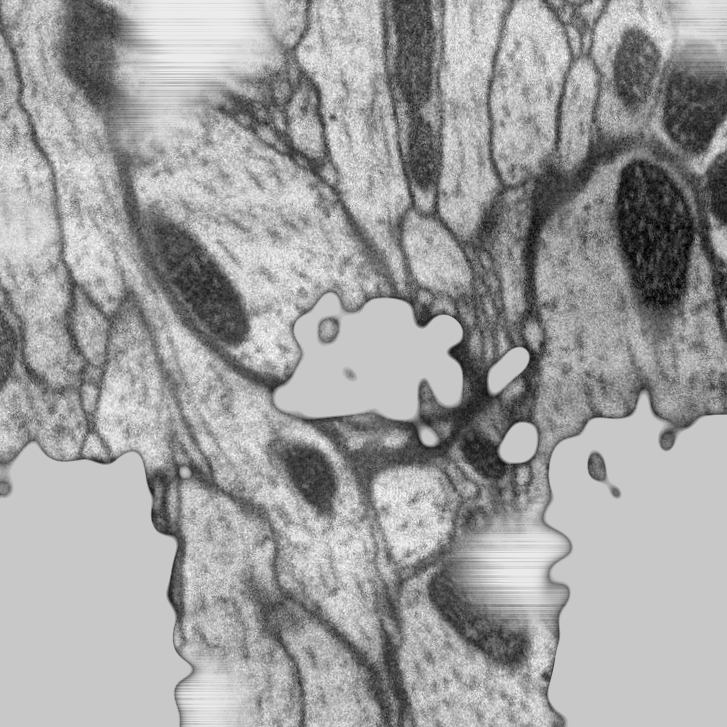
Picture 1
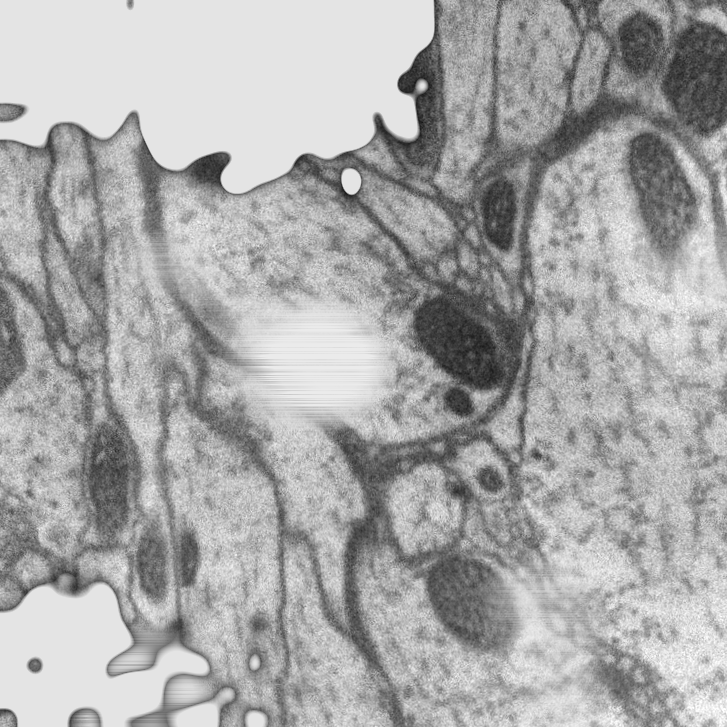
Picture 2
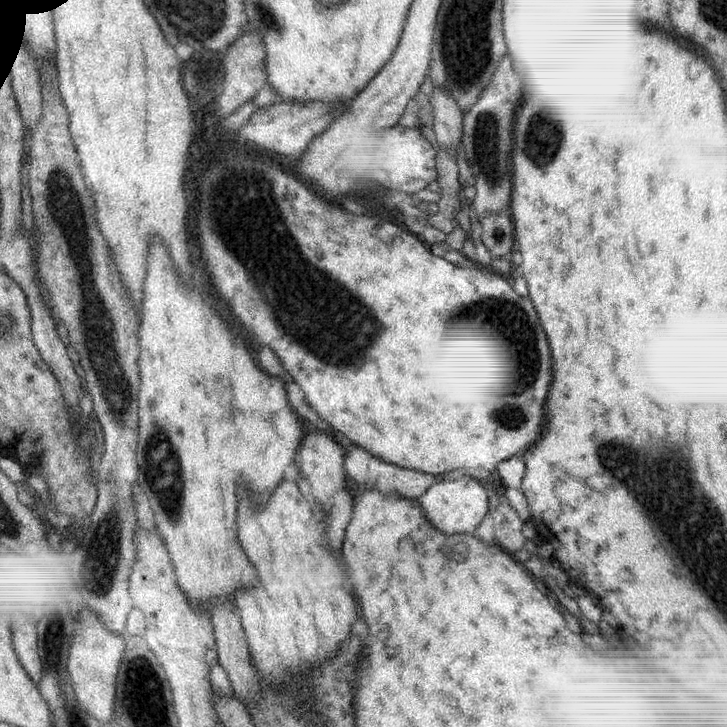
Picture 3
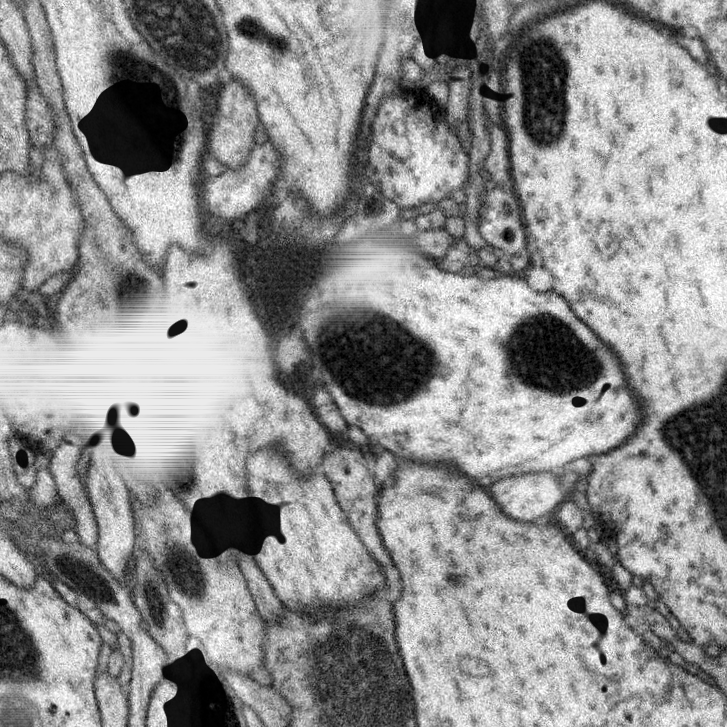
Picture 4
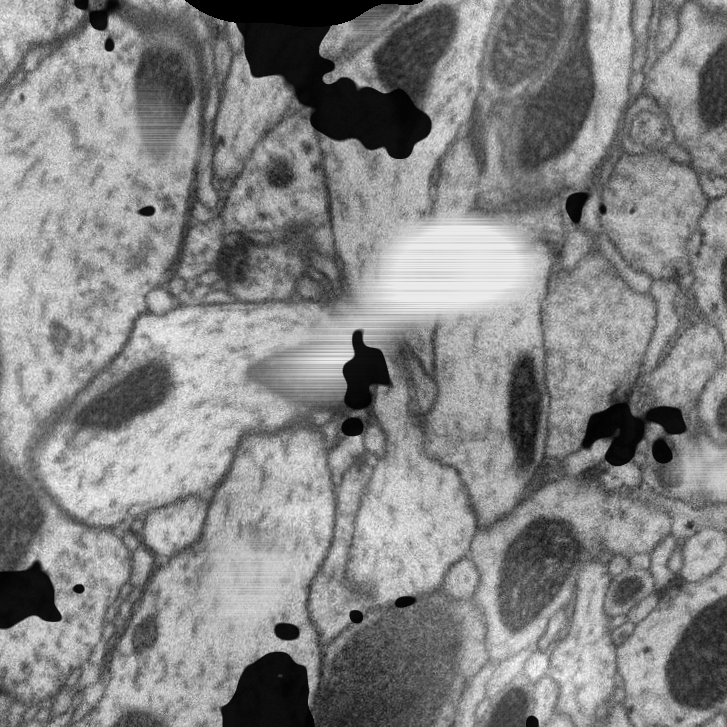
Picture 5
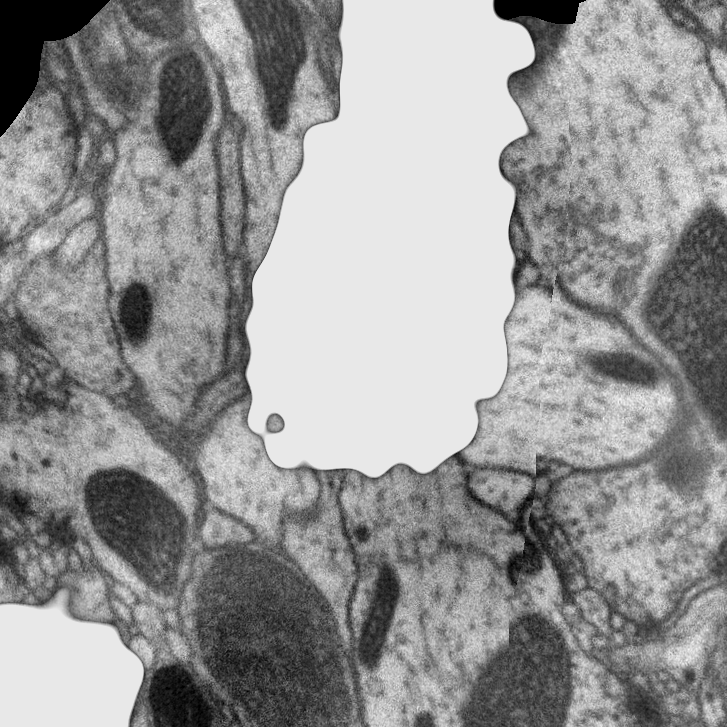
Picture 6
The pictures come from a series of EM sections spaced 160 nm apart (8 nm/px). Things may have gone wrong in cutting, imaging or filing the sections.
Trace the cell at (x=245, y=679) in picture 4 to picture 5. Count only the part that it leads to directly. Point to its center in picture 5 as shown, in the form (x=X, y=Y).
(x=503, y=673)

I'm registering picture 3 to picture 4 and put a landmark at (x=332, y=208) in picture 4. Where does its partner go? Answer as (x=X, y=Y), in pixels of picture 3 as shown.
(x=321, y=190)

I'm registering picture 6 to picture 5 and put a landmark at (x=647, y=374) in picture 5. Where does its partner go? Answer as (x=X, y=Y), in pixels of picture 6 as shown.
(x=14, y=327)

